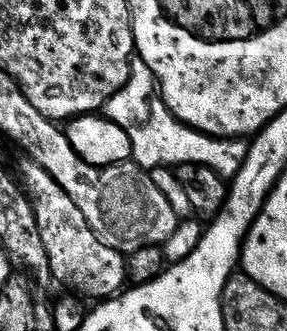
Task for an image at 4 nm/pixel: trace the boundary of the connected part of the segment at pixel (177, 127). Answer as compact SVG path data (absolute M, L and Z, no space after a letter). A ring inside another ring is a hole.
M137 56L130 59L129 78L124 88L108 100L104 114L124 128L132 140L131 159L148 172L158 166L173 168L184 163L196 163L212 168L222 178L232 180L243 166L249 150L249 145L241 139L214 138L179 121L163 101L148 64ZM146 150L154 150L154 154L146 154ZM158 150L162 150L162 158L158 158Z

